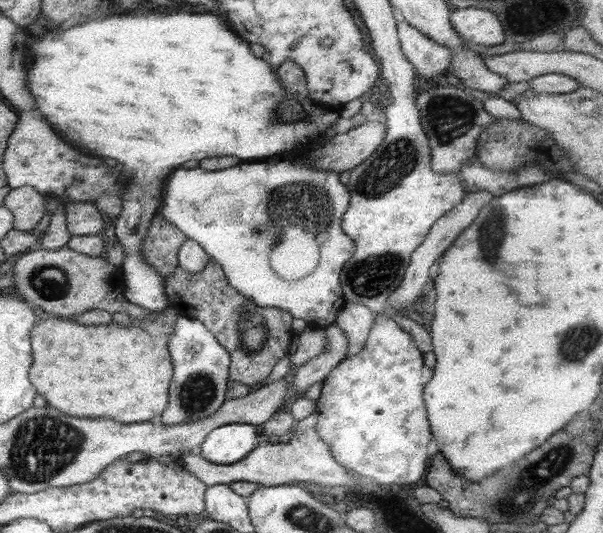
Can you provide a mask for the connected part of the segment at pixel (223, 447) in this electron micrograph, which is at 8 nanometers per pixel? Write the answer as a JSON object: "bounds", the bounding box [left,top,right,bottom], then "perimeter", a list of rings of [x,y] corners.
{"bounds":[197,423,257,464],"perimeter":[[[230,423],[215,428],[200,444],[197,452],[209,462],[233,464],[244,460],[257,444],[253,425]]]}

